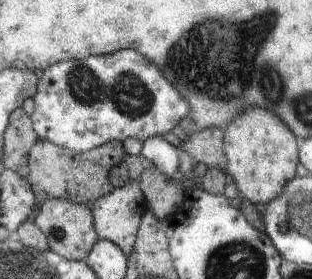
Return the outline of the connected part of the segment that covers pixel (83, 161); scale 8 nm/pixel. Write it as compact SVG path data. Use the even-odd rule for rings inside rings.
M38 140L29 153L28 180L33 188L38 204L45 201L68 199L92 207L93 203L102 197L104 191L104 177L109 177L108 171L121 163L124 159L124 147L118 141L110 141L89 152L78 153L74 149L63 148L53 141Z

